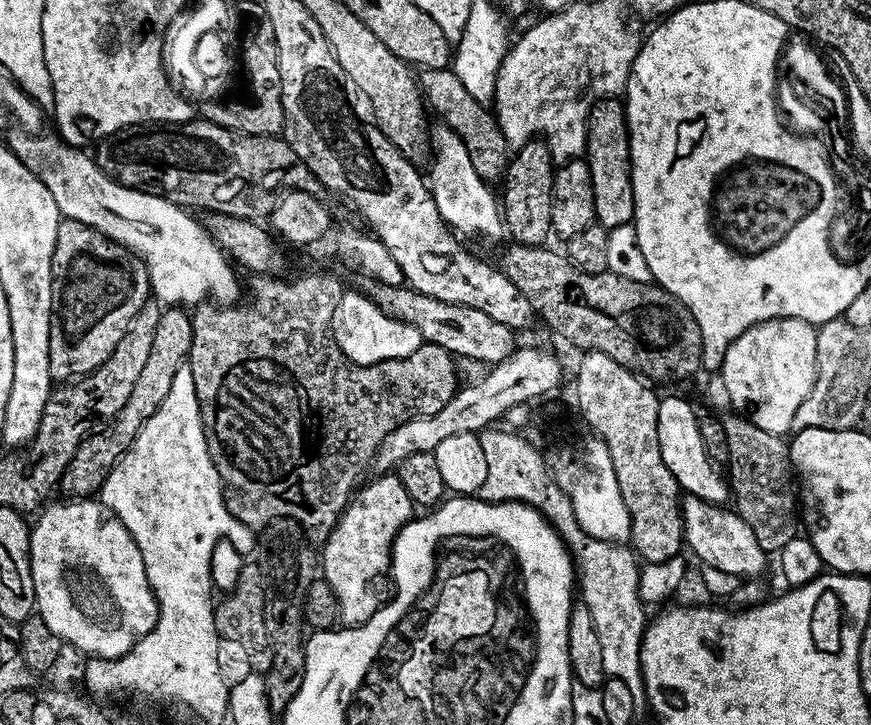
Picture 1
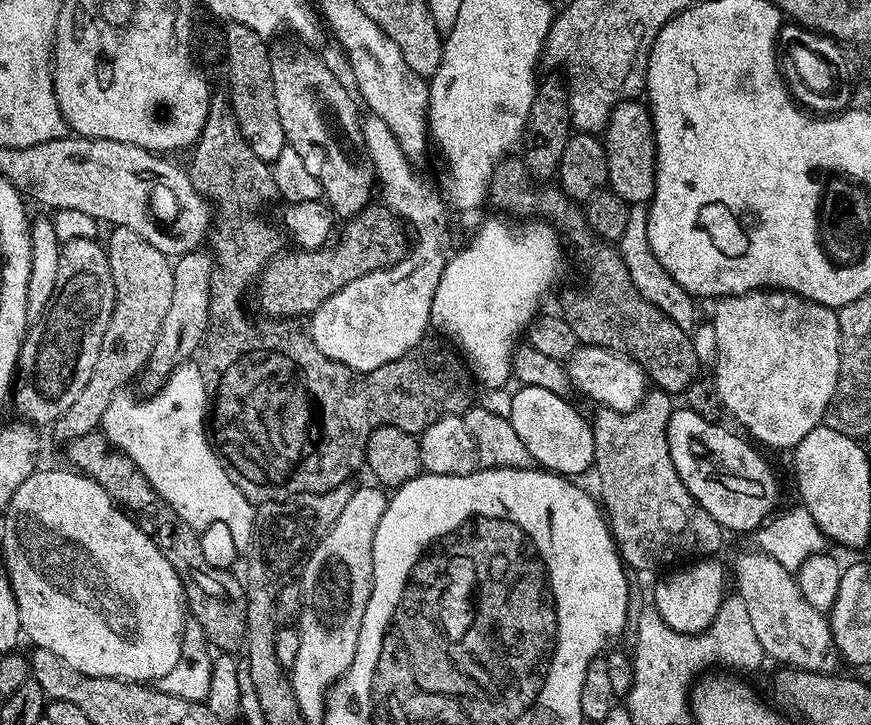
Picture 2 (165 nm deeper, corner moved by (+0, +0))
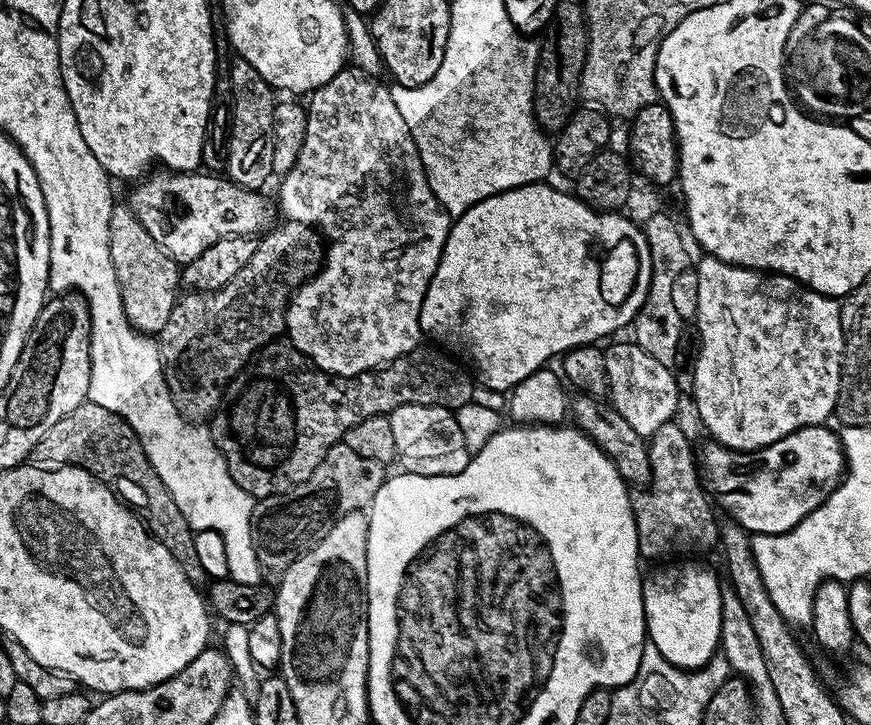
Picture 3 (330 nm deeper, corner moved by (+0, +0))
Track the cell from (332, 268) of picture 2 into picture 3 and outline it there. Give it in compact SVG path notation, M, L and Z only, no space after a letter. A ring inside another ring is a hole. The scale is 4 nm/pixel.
M285 219L259 237L254 254L250 254L250 262L246 262L246 266L242 266L242 270L238 270L238 274L234 274L226 286L213 292L188 290L177 299L174 310L170 310L170 318L166 318L166 326L162 326L158 334L158 343L160 360L164 363L164 381L168 383L172 401L185 417L208 418L215 413L232 379L244 371L244 365L264 345L273 343L279 337L276 335L285 331L283 319L268 320L268 303L283 309L290 299L290 293L320 271L325 255L326 244L317 229L310 224Z

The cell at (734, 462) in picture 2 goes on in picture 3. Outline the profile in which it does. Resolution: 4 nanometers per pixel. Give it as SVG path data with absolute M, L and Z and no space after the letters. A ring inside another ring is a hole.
M828 426L799 428L797 432L786 434L778 442L756 452L736 452L723 444L707 443L698 448L698 468L706 481L707 491L714 497L715 503L719 507L721 504L728 511L727 515L749 534L782 534L798 526L806 514L826 502L829 494L840 485L846 471L844 448L835 431Z

